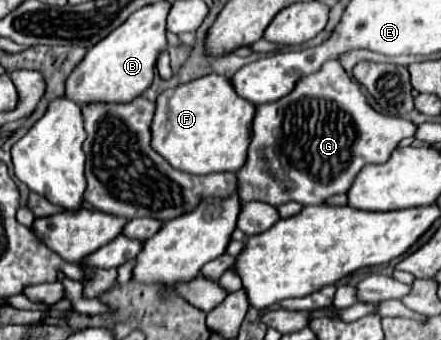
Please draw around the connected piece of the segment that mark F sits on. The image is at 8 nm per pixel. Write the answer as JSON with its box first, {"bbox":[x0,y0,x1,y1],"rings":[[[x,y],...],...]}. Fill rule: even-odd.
{"bbox":[152,74,256,174],"rings":[[[208,74],[162,92],[152,122],[152,148],[174,168],[190,174],[238,172],[246,162],[256,106],[234,92],[230,78]]]}

